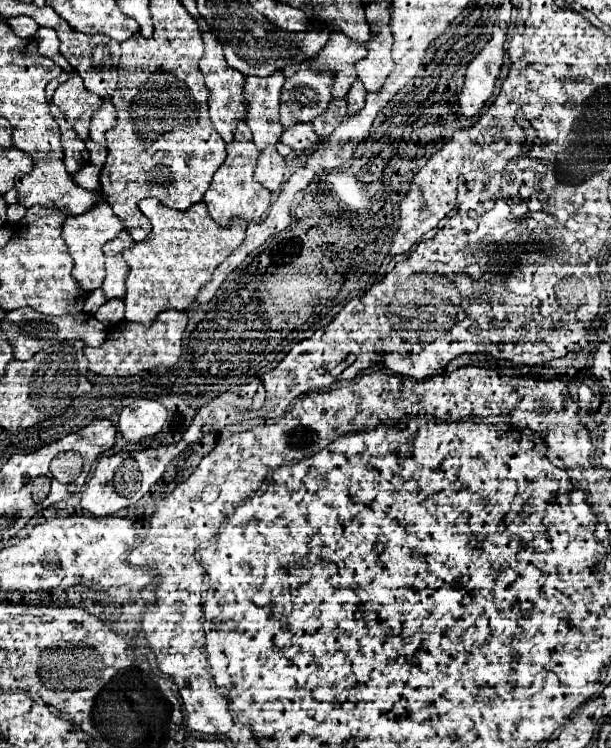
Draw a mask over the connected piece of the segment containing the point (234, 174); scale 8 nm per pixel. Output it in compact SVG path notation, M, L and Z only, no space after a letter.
M239 122L237 130L235 130L235 140L231 144L227 144L227 158L221 164L221 168L215 172L213 182L203 198L209 208L211 218L215 222L219 222L221 226L231 226L233 218L239 218L247 224L253 224L253 222L257 224L263 218L263 214L267 212L267 208L271 204L271 192L267 192L253 178L257 158L259 158L259 152L255 150L255 144L251 140L251 130L245 122Z

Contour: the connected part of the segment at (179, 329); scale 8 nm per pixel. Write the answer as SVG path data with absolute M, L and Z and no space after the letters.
M167 310L157 316L151 326L143 326L137 322L119 324L121 330L111 330L115 338L105 340L97 348L85 348L85 356L89 358L89 370L101 376L135 376L143 370L151 370L157 366L173 368L181 356L181 340L187 328L187 314L179 310Z

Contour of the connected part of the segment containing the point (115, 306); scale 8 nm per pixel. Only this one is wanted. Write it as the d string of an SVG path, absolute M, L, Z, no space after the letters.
M109 300L95 312L95 318L99 322L105 322L107 326L115 326L123 322L123 308L125 308L123 300Z

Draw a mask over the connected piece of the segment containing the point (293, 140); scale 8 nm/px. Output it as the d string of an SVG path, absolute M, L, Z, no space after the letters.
M305 122L295 124L295 126L287 128L287 130L281 134L281 142L287 144L287 146L291 146L291 148L297 150L297 152L309 150L311 146L315 146L315 140L319 140L317 134L311 130L311 124L305 124Z

